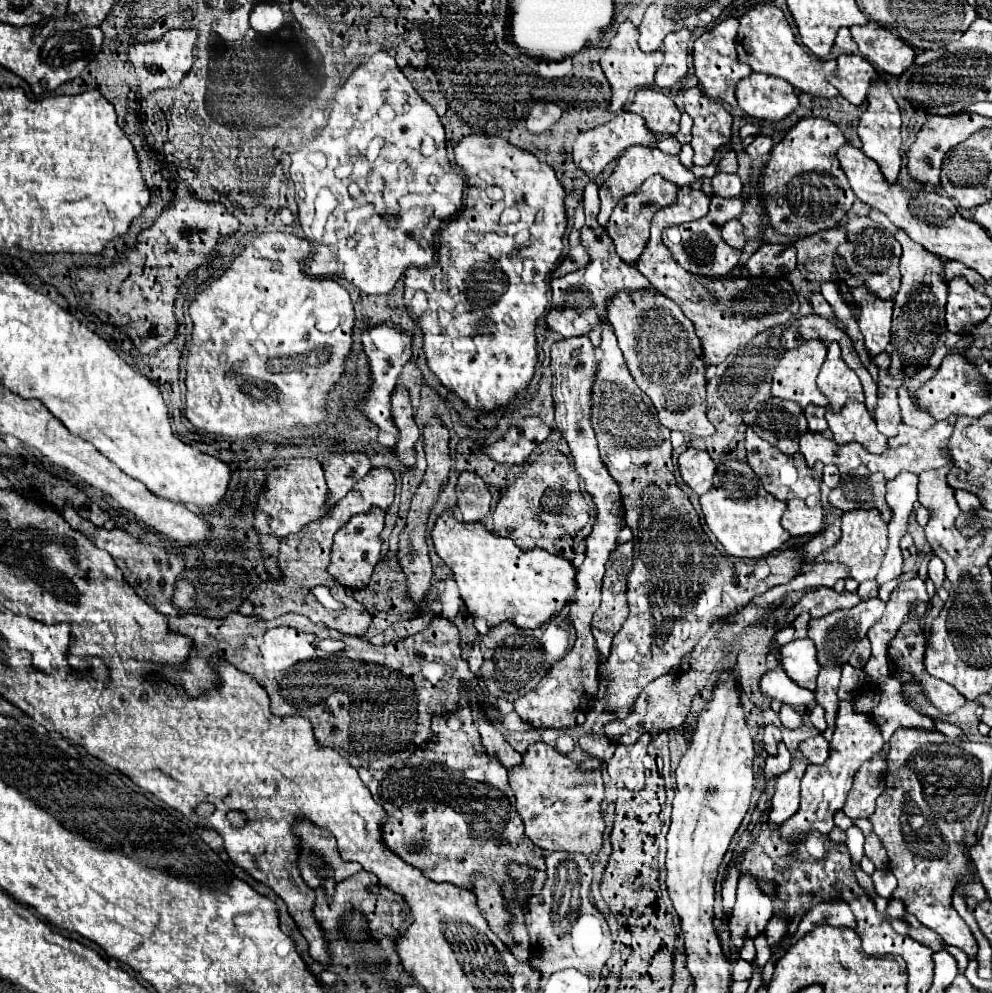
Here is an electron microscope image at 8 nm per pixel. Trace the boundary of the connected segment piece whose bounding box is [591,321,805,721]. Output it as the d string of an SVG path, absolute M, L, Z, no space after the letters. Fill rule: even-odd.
M601 323L601 359L597 379L593 383L591 425L599 441L601 459L609 475L619 483L625 521L633 531L633 567L627 575L629 615L617 631L611 655L599 665L601 691L607 693L607 707L615 719L625 719L635 709L635 699L641 689L661 675L679 669L683 657L691 653L699 639L727 615L745 607L755 595L765 593L775 585L783 585L805 573L803 555L791 547L775 557L769 557L771 575L767 581L757 581L753 563L725 557L711 541L703 541L703 531L687 531L681 543L661 541L657 523L699 523L689 497L677 487L671 461L669 429L657 419L651 399L633 381L623 353L617 345L613 327ZM657 561L671 561L669 567L657 567ZM659 583L659 589L657 589ZM725 589L725 605L719 605L719 591Z

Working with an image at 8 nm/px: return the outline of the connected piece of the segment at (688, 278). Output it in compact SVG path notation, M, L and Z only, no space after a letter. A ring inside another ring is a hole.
M681 187L677 203L673 207L665 207L665 211L659 211L653 217L651 237L643 253L635 261L639 273L643 273L659 293L663 293L673 303L677 303L683 315L693 321L695 333L701 339L701 347L703 347L703 363L707 367L723 363L727 355L731 355L737 347L749 343L755 335L767 331L769 327L787 323L799 309L799 299L785 277L703 279L685 271L669 255L669 249L661 241L661 231L667 227L665 223L683 223L683 221L701 219L709 211L709 201L711 199L705 193L693 191L691 187ZM717 315L725 315L725 317L717 317ZM717 319L725 319L725 323L719 323Z

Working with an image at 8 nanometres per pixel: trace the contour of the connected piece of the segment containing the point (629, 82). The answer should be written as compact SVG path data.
M629 21L621 23L619 29L617 29L617 33L615 33L615 37L611 39L611 45L607 47L607 51L603 53L603 57L599 61L599 65L601 65L601 69L603 69L605 77L607 77L607 81L611 85L611 97L613 97L613 101L609 103L609 111L613 111L613 113L621 111L625 107L625 103L631 101L631 97L639 89L643 89L647 85L653 85L655 71L663 63L663 53L661 51L657 51L657 53L643 53L639 49L639 45L637 45L637 39L639 39L639 31L633 27L633 23L629 23Z

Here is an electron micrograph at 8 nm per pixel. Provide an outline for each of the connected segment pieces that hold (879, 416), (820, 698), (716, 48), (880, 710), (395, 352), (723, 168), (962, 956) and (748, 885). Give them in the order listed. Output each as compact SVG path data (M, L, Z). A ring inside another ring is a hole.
M885 351L879 353L879 355L875 355L875 357L871 357L871 361L879 367L875 423L877 423L877 429L885 437L893 437L893 435L897 435L897 427L901 423L901 411L899 411L899 403L897 403L897 391L905 383L907 375L899 373L897 377L893 377L889 373L891 357Z
M825 667L821 669L819 679L817 679L815 699L825 709L825 719L829 727L835 725L835 713L839 707L839 699L837 699L839 677L841 677L841 667Z
M725 19L719 25L715 25L711 31L703 33L701 37L695 39L693 45L693 59L695 59L695 73L703 85L703 91L709 99L717 103L729 103L737 105L735 101L735 85L739 79L747 77L751 73L749 65L743 65L737 61L737 51L735 51L735 35L737 35L737 19Z
M888 676L879 682L880 702L871 711L873 721L880 727L881 735L885 741L891 739L891 735L899 727L927 727L933 729L933 721L917 713L915 723L915 711L905 703L901 693L902 685L895 677Z
M377 323L375 327L363 331L361 335L363 341L363 351L369 359L369 375L371 375L371 391L369 395L359 403L359 411L371 421L375 423L383 433L391 433L395 439L399 439L399 429L393 425L391 421L391 391L397 383L397 377L403 371L403 365L411 359L411 343L413 337L411 333L407 333L405 329L401 329L395 323Z
M729 149L729 151L719 159L719 163L717 163L717 173L737 173L737 167L739 167L737 155L735 155L733 149Z
M945 944L945 950L951 953L958 963L959 974L964 973L966 967L968 966L967 955L964 951L957 947Z
M743 875L737 887L735 911L729 919L731 943L737 951L743 949L747 939L755 939L773 917L773 899L763 891L757 891L757 879L747 879Z

